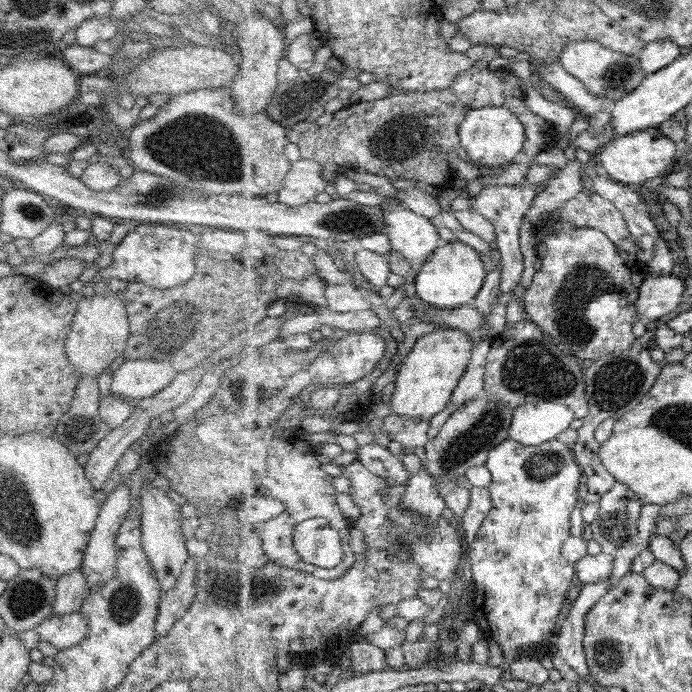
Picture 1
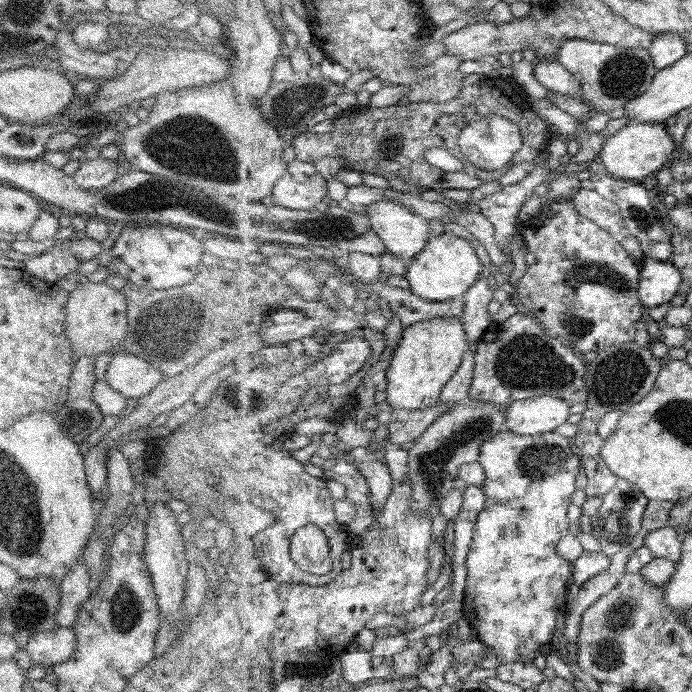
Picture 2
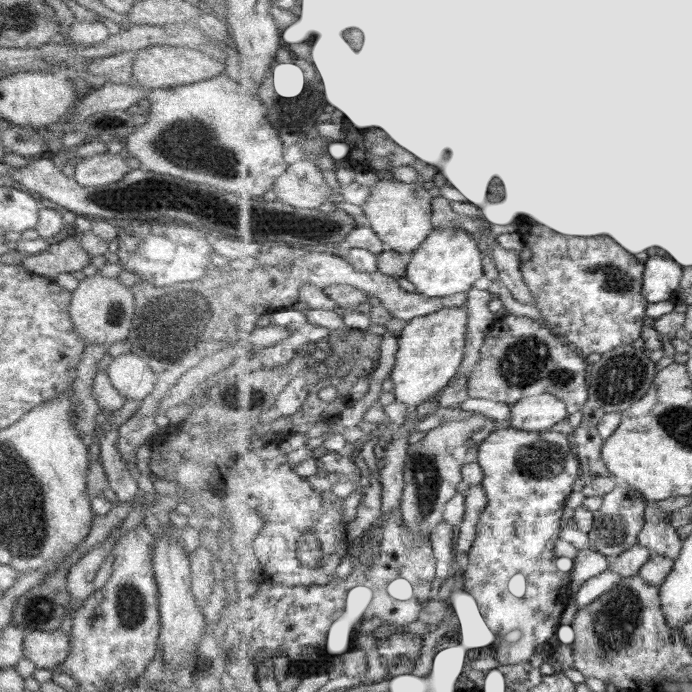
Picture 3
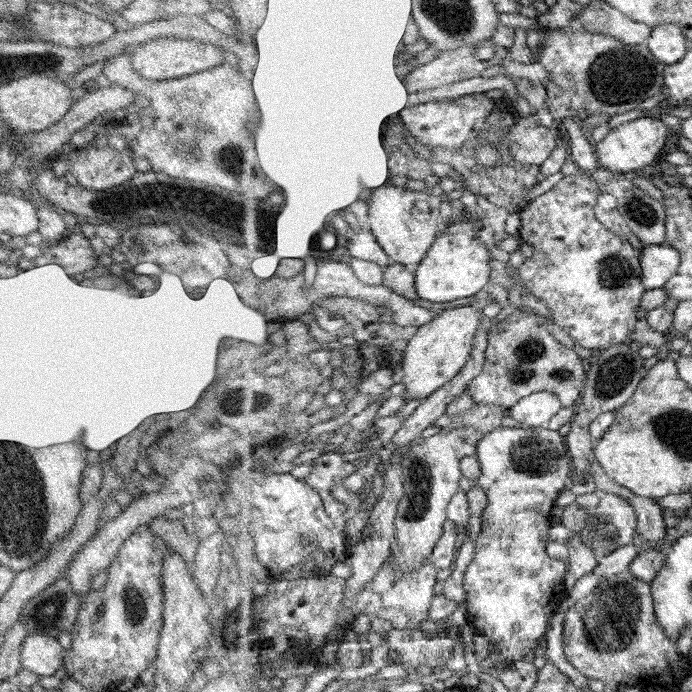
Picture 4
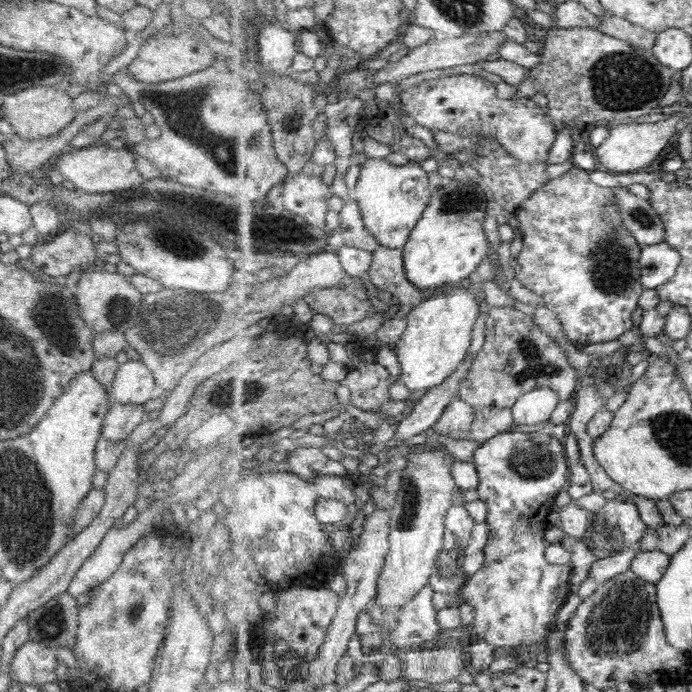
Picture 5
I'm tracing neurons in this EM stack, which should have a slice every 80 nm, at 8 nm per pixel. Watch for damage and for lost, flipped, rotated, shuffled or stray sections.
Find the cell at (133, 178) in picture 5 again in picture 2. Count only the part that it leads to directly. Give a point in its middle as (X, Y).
(96, 174)

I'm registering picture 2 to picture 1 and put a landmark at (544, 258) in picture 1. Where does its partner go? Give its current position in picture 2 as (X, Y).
(538, 253)

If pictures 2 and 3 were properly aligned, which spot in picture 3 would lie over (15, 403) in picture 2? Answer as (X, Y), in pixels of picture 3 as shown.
(15, 403)

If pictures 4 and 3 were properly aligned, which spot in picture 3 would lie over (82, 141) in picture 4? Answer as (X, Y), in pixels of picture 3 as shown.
(84, 139)

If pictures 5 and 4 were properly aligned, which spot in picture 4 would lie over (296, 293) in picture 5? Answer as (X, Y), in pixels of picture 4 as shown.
(305, 295)

